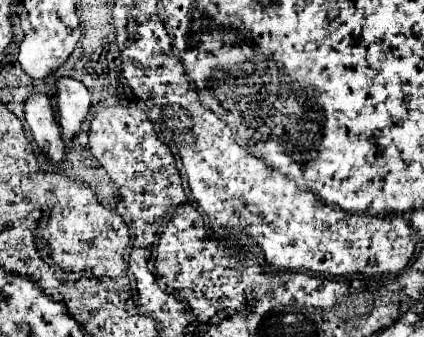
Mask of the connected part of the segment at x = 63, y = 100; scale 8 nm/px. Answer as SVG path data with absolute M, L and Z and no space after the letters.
M68 76L58 78L56 88L58 88L58 120L62 128L62 138L68 142L80 130L88 114L90 92L82 82Z

